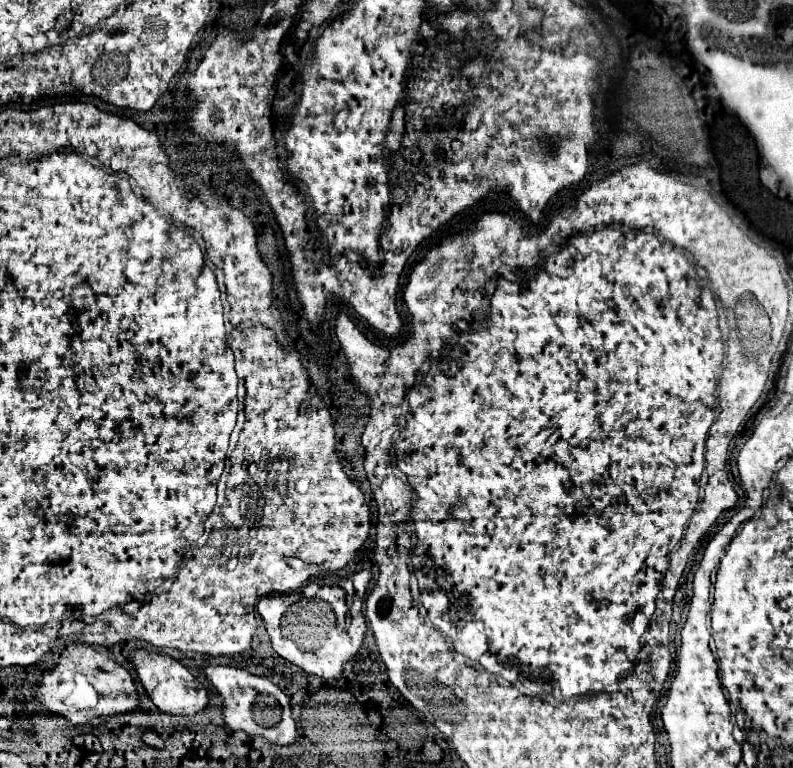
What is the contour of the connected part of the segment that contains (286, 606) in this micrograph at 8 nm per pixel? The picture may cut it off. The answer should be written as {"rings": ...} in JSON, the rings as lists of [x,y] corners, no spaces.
{"rings":[[[361,570],[349,578],[353,584],[349,592],[341,586],[319,586],[311,582],[301,594],[263,596],[257,604],[257,612],[265,622],[273,650],[307,674],[339,680],[343,676],[343,666],[359,652],[365,640],[367,624],[363,618],[363,600],[369,580],[371,572]]]}

